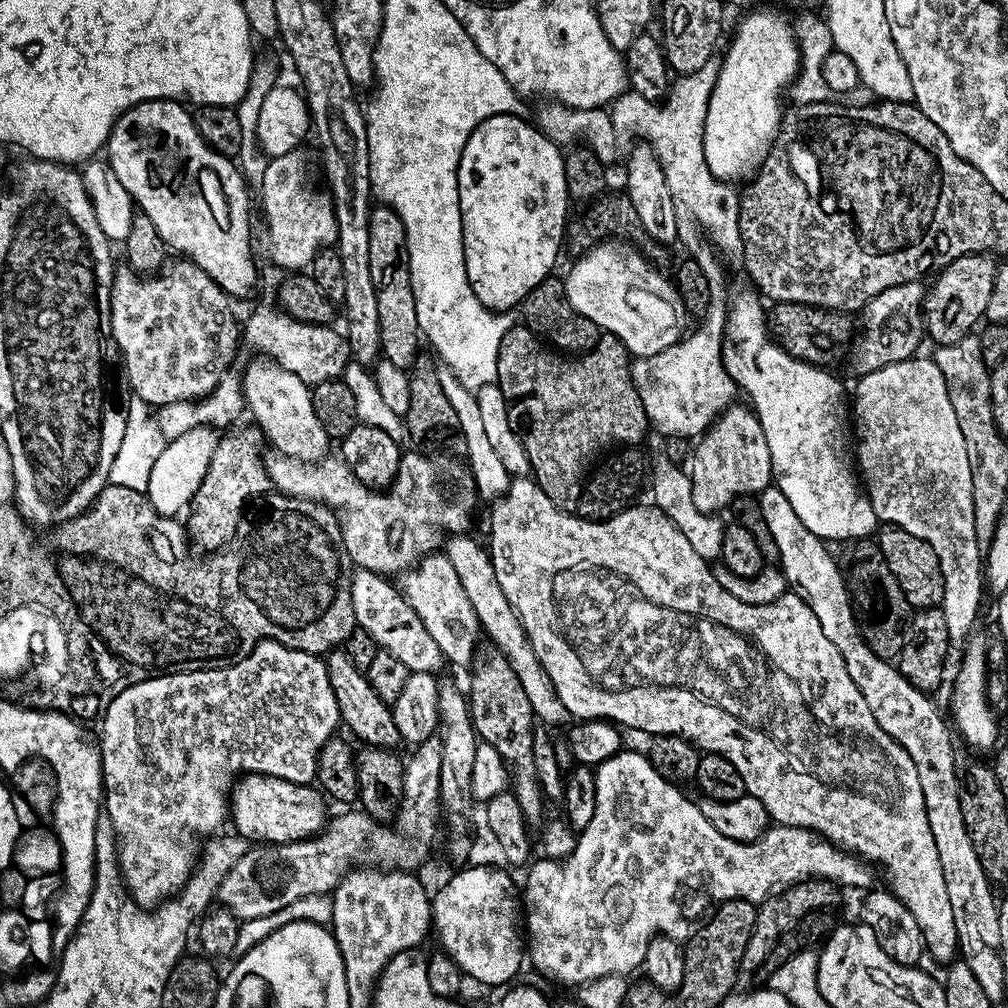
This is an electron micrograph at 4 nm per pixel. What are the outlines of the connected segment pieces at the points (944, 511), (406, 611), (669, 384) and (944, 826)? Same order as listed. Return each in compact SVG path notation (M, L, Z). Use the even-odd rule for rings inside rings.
M922 357L891 363L857 379L854 392L854 456L866 499L871 502L877 521L898 525L908 534L925 540L934 554L938 554L943 578L943 600L938 607L945 615L949 639L956 642L967 639L973 633L972 628L980 612L982 592L984 594L984 554L974 530L973 474L966 442L963 441L941 370L935 359Z
M355 567L349 577L351 605L354 606L357 627L366 630L374 638L381 651L393 654L398 662L403 662L409 672L438 671L444 655L436 640L430 638L417 612L408 604L403 595L387 577L374 571Z
M700 250L694 256L702 263L710 287L710 304L699 323L699 330L690 332L679 344L667 347L656 355L637 359L634 364L635 375L641 383L649 378L652 380L652 388L645 387L641 393L651 429L664 437L672 435L689 440L703 435L738 394L736 384L725 370L723 359L724 330L730 303L726 274L722 267L709 262L712 258L710 251Z
M769 486L759 493L762 519L766 521L766 530L774 538L774 546L778 546L780 559L778 567L787 580L787 587L814 610L814 618L818 618L818 626L822 626L822 634L838 646L838 654L842 654L842 662L846 662L846 674L854 680L854 686L862 690L862 698L866 698L866 706L870 706L870 714L874 714L874 722L910 754L914 762L914 770L918 770L918 783L922 786L922 798L926 804L926 822L930 822L930 834L934 836L934 846L938 848L938 862L942 862L942 878L946 878L946 895L950 897L950 906L954 910L954 930L956 931L956 946L959 959L978 978L986 998L993 1002L1000 1002L1004 996L1004 976L1006 970L1002 966L1000 957L1000 909L998 896L995 896L994 885L986 878L982 870L982 862L978 862L978 854L974 854L974 846L970 843L970 834L966 834L966 822L962 822L962 806L960 805L960 779L956 776L956 761L958 753L952 749L953 733L948 733L950 724L940 717L938 709L932 705L933 697L927 692L919 692L912 683L905 678L895 663L878 658L870 650L865 633L860 632L856 620L852 617L852 604L848 601L848 588L844 585L844 576L836 565L834 557L828 553L829 545L819 536L810 534L806 526L802 526L802 518L794 514L794 506L786 499L786 494L774 486Z

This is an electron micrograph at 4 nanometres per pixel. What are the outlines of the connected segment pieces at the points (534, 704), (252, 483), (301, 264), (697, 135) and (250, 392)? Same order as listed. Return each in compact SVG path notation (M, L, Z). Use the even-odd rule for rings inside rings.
M468 534L449 535L443 545L443 555L448 557L450 566L454 566L458 574L458 582L462 582L462 590L470 598L472 609L476 615L476 623L481 629L488 631L488 636L497 644L499 655L505 656L518 678L522 682L522 690L526 690L526 698L530 698L532 715L537 721L545 720L548 724L569 723L570 717L566 706L562 706L562 698L554 690L546 670L538 662L538 654L534 654L532 643L520 625L518 614L510 606L506 594L502 594L502 586L498 586L498 574L494 574L492 558L487 547L484 548Z
M255 427L252 428L244 428L225 440L224 437L217 439L206 476L190 501L186 512L186 536L193 545L196 543L200 548L208 548L204 550L220 550L228 545L249 501L269 491L268 469L265 461L260 461L262 436Z
M300 150L273 156L267 161L258 195L264 220L268 223L268 248L272 251L270 260L277 268L307 269L326 242L335 241L338 226L332 197L327 191L315 192L308 185L308 164Z
M709 62L693 74L679 75L671 85L662 105L653 105L631 90L624 90L612 101L609 112L618 146L633 145L634 136L648 138L666 174L666 184L675 203L710 234L713 244L728 254L739 255L743 249L740 232L740 200L729 183L717 180L706 166L704 154L705 114L715 86L717 65Z
M257 358L248 364L242 372L244 403L247 411L257 420L263 437L276 447L275 451L302 464L311 464L325 459L324 452L330 444L318 414L314 414L312 388L298 374L281 368L271 358Z

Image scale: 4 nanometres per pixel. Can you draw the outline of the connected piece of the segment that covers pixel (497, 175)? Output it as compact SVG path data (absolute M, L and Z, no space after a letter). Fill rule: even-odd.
M509 114L506 116L491 116L482 121L478 127L470 134L470 138L466 142L466 146L462 150L460 155L460 165L456 167L456 177L458 178L458 198L460 199L460 217L462 218L462 230L464 231L464 265L466 266L466 278L470 282L470 286L474 290L474 294L478 298L478 302L482 302L482 306L486 306L492 312L498 312L501 314L507 313L509 310L515 309L517 306L524 303L525 300L531 297L532 291L538 287L543 281L553 275L554 269L552 268L556 264L556 259L560 256L560 248L562 252L562 245L565 243L566 225L569 223L570 214L568 214L568 204L570 205L570 197L568 194L568 187L566 186L566 174L564 173L564 157L565 153L551 140L546 138L544 133L536 127L535 123L523 120L523 115Z

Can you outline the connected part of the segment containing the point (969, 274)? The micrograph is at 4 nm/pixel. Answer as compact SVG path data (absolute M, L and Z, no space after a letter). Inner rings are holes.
M972 253L963 255L962 258L956 258L954 262L945 265L939 271L939 276L931 288L927 289L924 298L924 318L925 331L930 340L934 340L934 344L954 345L962 341L981 323L984 317L986 305L990 302L990 294L993 290L994 278L998 267L993 255L987 253Z

